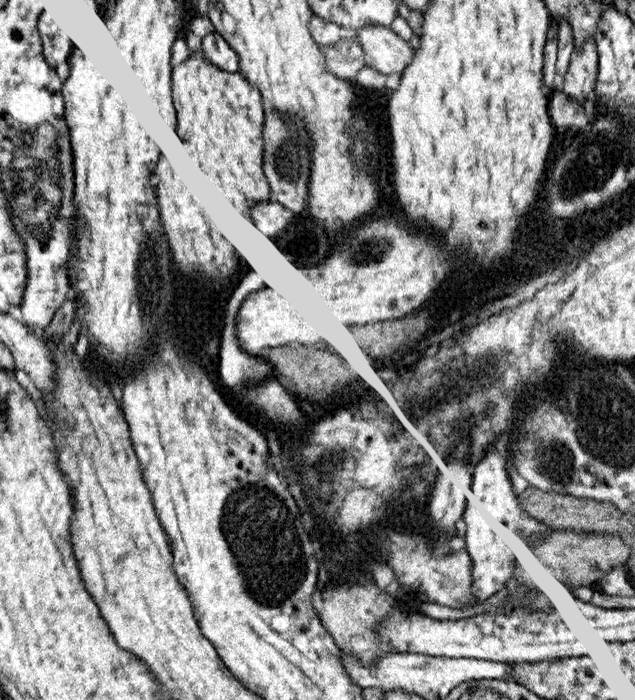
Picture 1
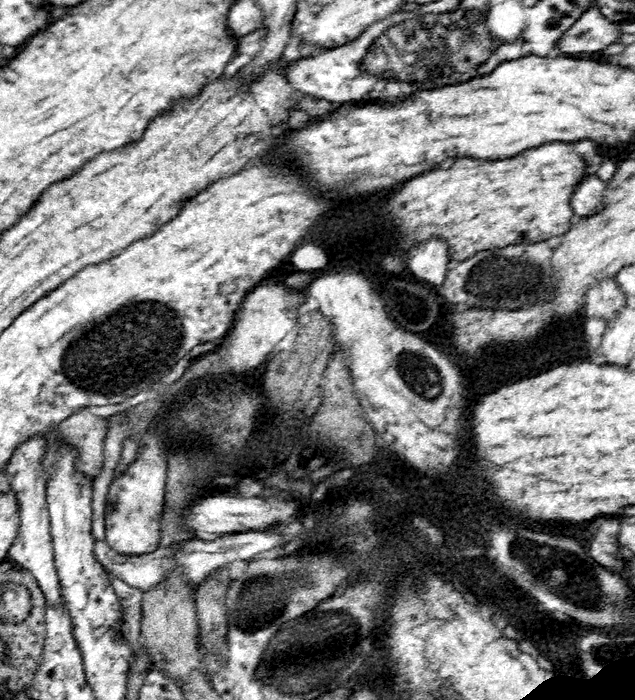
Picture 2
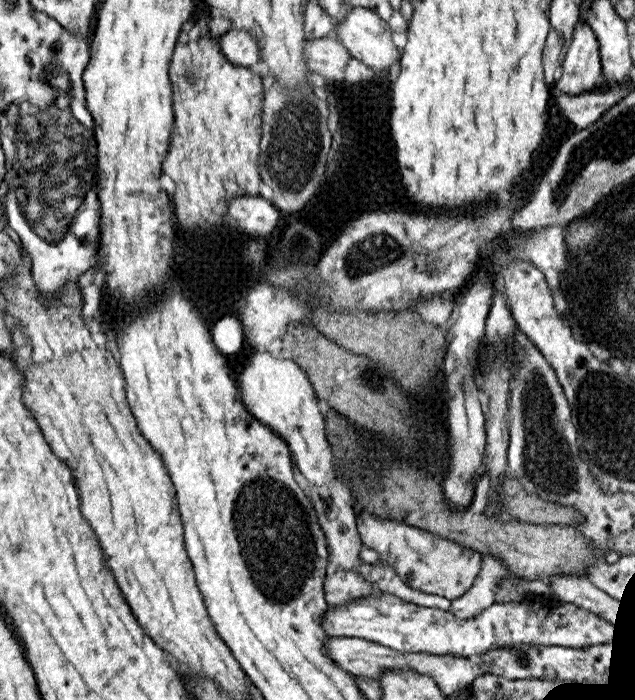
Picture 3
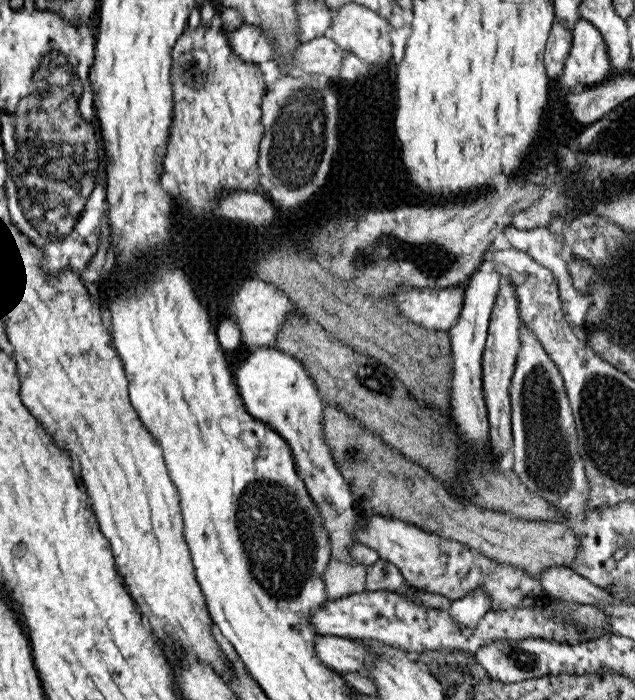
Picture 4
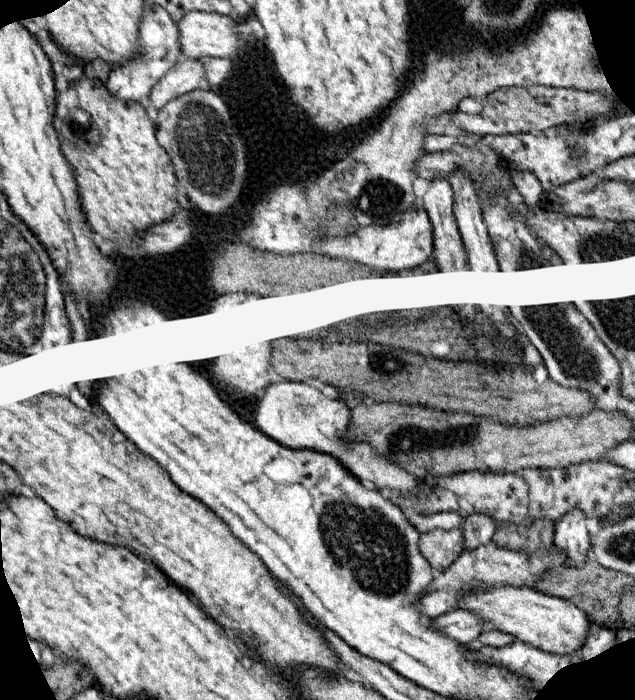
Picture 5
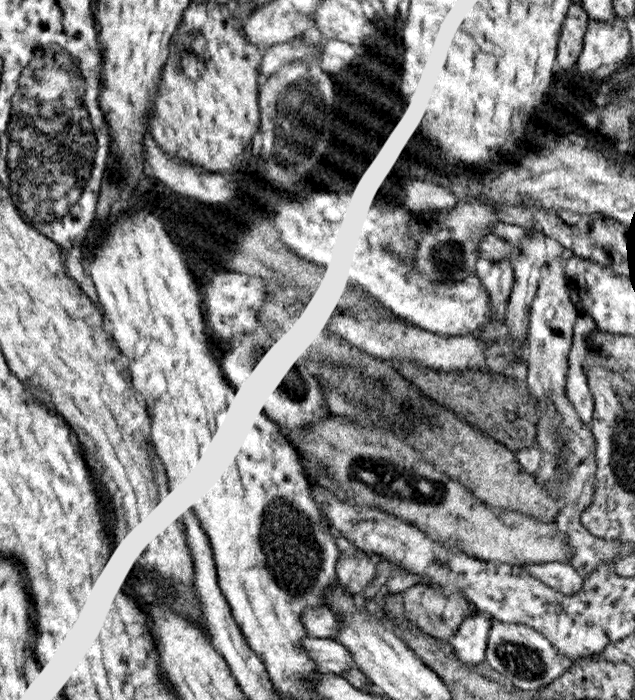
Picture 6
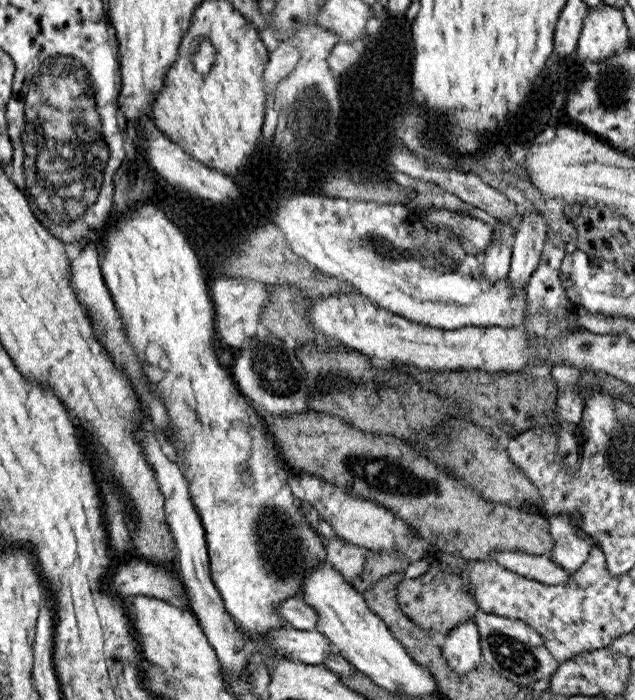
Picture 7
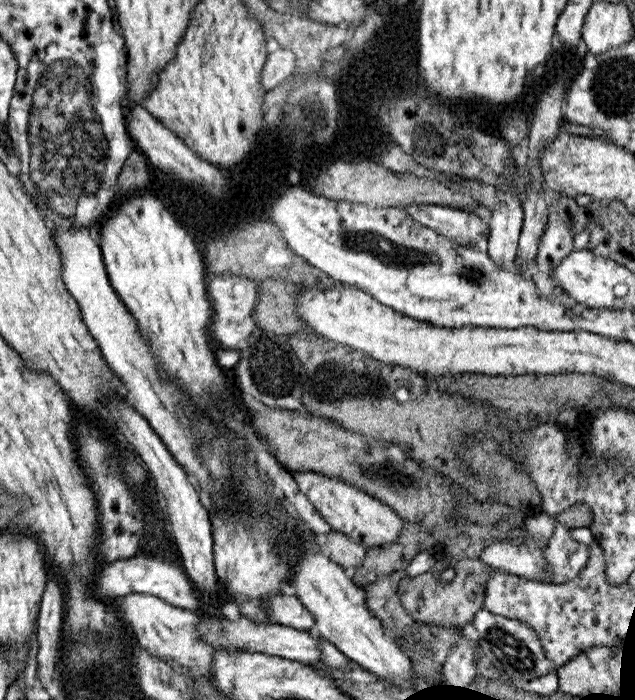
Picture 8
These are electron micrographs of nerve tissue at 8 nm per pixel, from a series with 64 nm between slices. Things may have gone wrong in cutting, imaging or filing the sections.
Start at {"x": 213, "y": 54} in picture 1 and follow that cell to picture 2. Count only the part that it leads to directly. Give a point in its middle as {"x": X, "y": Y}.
{"x": 586, "y": 200}

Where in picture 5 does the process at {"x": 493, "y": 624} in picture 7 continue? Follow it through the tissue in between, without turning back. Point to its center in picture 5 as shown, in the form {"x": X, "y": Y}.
{"x": 634, "y": 546}

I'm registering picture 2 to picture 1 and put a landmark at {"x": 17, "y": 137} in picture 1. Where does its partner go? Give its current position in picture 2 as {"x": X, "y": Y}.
{"x": 468, "y": 18}

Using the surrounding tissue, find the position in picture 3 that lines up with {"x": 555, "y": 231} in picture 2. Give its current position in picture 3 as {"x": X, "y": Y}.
{"x": 255, "y": 92}

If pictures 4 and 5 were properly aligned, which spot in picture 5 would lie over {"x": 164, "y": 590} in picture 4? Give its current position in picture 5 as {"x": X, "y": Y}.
{"x": 287, "y": 644}

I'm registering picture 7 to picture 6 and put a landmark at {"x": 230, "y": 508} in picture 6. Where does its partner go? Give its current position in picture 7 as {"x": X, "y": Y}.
{"x": 218, "y": 501}

